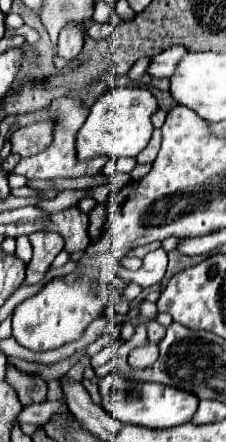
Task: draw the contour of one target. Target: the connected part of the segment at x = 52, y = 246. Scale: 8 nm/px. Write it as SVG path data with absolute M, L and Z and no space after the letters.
M35 232L29 240L33 246L33 260L27 266L25 284L37 284L49 270L55 256L63 250L63 238L53 232Z

